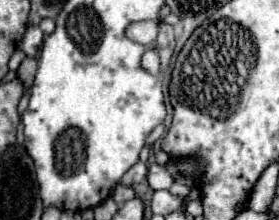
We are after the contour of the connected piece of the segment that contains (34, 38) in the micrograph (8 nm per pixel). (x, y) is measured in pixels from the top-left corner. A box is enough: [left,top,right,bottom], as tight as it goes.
[20,27,44,57]

